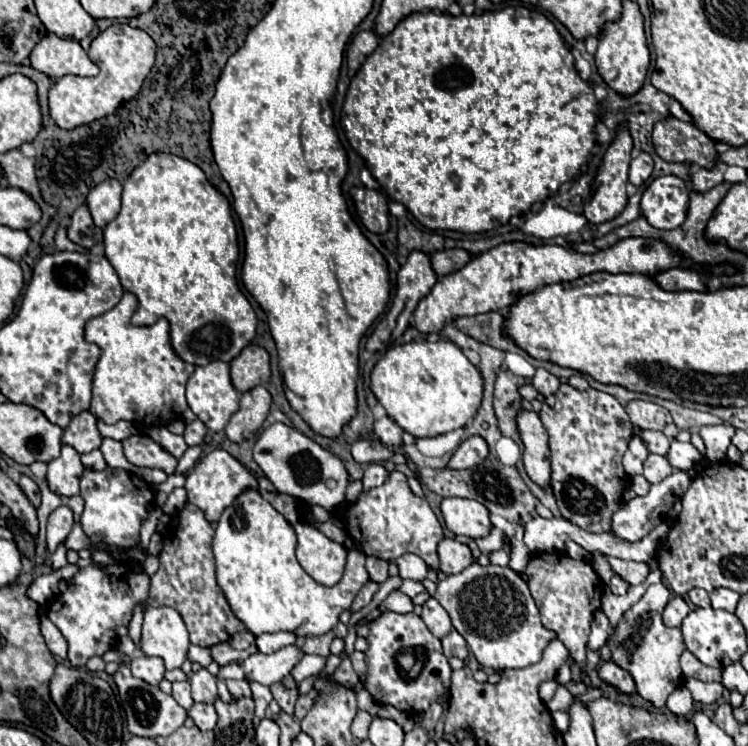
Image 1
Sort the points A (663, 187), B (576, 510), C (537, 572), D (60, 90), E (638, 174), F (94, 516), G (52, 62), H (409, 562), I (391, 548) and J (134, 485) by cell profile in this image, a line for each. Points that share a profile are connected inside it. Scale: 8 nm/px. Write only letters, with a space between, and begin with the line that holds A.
A
B
C
D
E
F J
G
H
I

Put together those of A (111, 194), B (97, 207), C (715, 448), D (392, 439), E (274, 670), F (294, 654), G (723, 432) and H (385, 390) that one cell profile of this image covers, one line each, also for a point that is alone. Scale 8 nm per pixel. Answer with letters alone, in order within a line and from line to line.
A B
C G
D
E F
H

